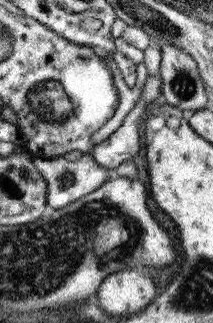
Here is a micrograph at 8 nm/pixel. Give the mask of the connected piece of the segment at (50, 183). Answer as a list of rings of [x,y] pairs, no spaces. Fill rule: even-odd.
[[[90,151],[82,153],[78,161],[66,161],[62,156],[46,158],[35,156],[31,163],[34,164],[34,168],[38,170],[38,173],[46,182],[46,204],[53,209],[66,207],[66,205],[77,201],[80,197],[96,191],[104,181],[110,179],[109,171],[104,170],[92,160]]]

